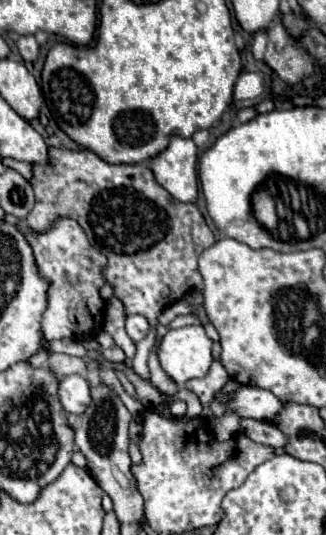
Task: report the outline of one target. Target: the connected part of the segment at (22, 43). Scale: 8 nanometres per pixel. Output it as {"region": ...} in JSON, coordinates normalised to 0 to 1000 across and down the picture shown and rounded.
{"region":[[[67,65],[67,69],[55,69],[49,88],[55,88],[55,99],[67,103],[74,114],[104,114],[117,107],[117,80],[110,80],[104,65]]]}

